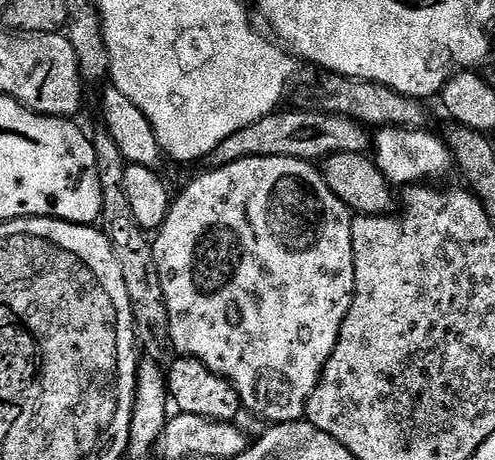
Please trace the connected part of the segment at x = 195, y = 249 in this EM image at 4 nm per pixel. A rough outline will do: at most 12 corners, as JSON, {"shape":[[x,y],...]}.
{"shape":[[313,163],[208,168],[152,242],[177,355],[301,421],[354,288]]}

